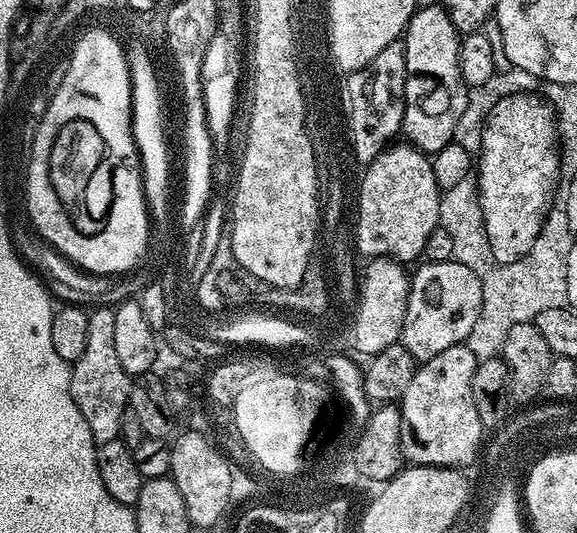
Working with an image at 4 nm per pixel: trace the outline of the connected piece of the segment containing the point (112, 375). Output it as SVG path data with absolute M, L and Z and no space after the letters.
M111 305L100 306L88 315L86 324L86 349L82 356L71 363L72 379L70 392L74 396L74 404L78 404L78 412L82 412L82 420L92 433L92 439L98 444L119 438L122 428L122 416L130 408L132 397L133 375L122 368L118 361L118 352L114 349L114 316L115 309Z

